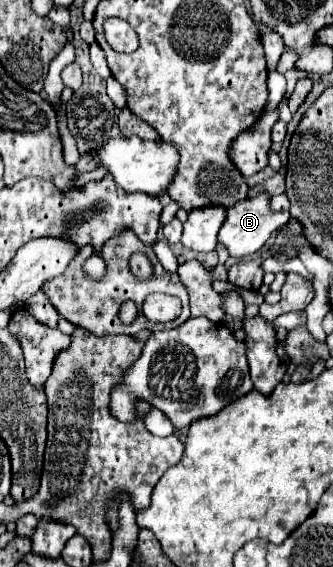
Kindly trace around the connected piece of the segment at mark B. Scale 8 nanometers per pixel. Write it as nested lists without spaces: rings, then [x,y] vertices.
[[[259,192],[253,198],[239,200],[235,206],[231,206],[227,210],[225,224],[221,226],[221,232],[219,232],[219,242],[223,242],[227,246],[227,250],[233,258],[245,258],[249,254],[255,254],[267,242],[267,238],[277,228],[281,228],[289,218],[289,211],[271,212],[271,196],[267,192]]]

